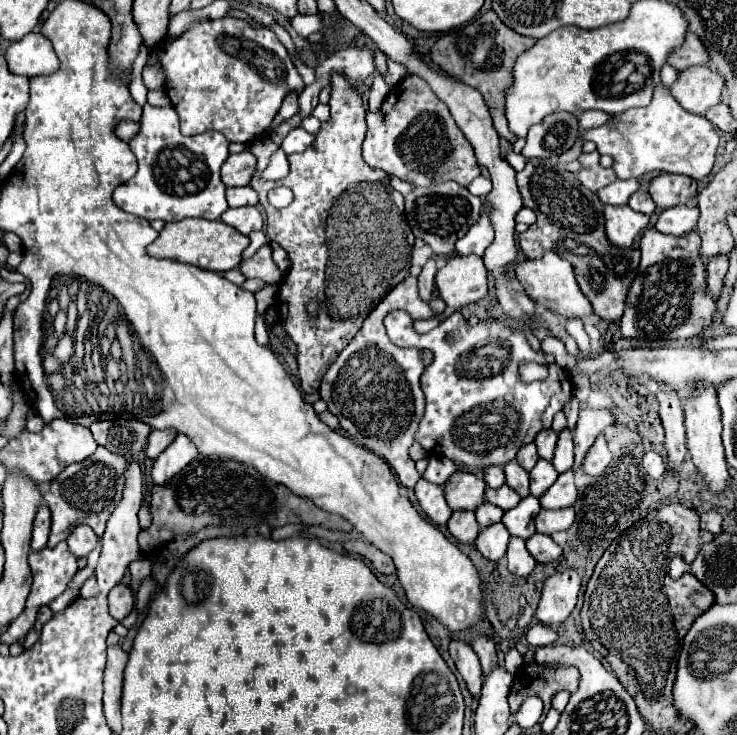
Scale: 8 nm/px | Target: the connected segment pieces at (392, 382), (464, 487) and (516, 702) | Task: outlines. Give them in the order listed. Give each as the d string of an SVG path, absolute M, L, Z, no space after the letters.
M406 276L392 292L380 300L380 304L364 320L354 340L328 368L320 386L320 396L328 404L328 410L338 416L340 428L356 444L384 458L406 488L414 488L420 480L420 474L414 468L414 460L408 456L408 448L414 442L414 434L426 406L424 394L420 390L424 364L420 362L420 350L398 348L388 340L382 320L392 310L406 310L414 320L434 316L430 306L420 300L416 284L418 282L414 276Z
M454 472L444 484L446 502L452 510L472 510L484 502L486 482L470 472Z
M540 664L522 666L520 672L516 674L514 686L508 696L510 712L516 714L520 704L528 696L538 696L544 702L544 714L546 714L551 708L554 692L558 690L575 692L579 685L579 678L579 672L573 667L556 668L540 666Z

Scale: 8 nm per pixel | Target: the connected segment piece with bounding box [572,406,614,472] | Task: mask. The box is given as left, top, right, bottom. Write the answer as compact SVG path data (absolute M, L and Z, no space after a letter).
M582 406L580 410L580 420L574 428L574 466L572 470L578 472L584 456L588 452L588 448L594 444L596 436L614 422L614 416L608 408L600 408L600 410L592 410L588 406Z

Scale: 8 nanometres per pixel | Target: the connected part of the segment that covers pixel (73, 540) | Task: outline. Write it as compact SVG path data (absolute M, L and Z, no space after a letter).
M76 526L74 532L68 536L68 548L74 556L88 556L90 550L96 548L96 542L98 542L98 536L94 534L92 528L88 526Z

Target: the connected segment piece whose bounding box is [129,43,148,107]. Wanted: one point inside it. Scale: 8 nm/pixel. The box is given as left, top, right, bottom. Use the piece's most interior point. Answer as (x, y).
(138, 91)

